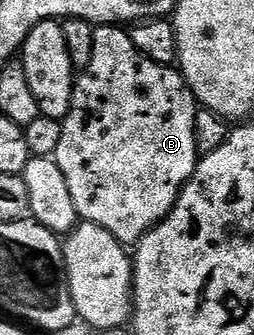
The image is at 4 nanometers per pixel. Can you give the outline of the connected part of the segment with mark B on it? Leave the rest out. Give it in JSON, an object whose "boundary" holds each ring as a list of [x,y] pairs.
{"boundary":[[[97,26],[93,33],[95,50],[91,50],[89,65],[76,77],[71,110],[61,121],[55,159],[59,170],[63,170],[63,178],[67,178],[78,217],[98,224],[122,245],[133,246],[165,219],[177,195],[197,169],[195,118],[199,105],[180,71],[167,64],[151,62],[151,58],[134,46],[124,27]]]}

